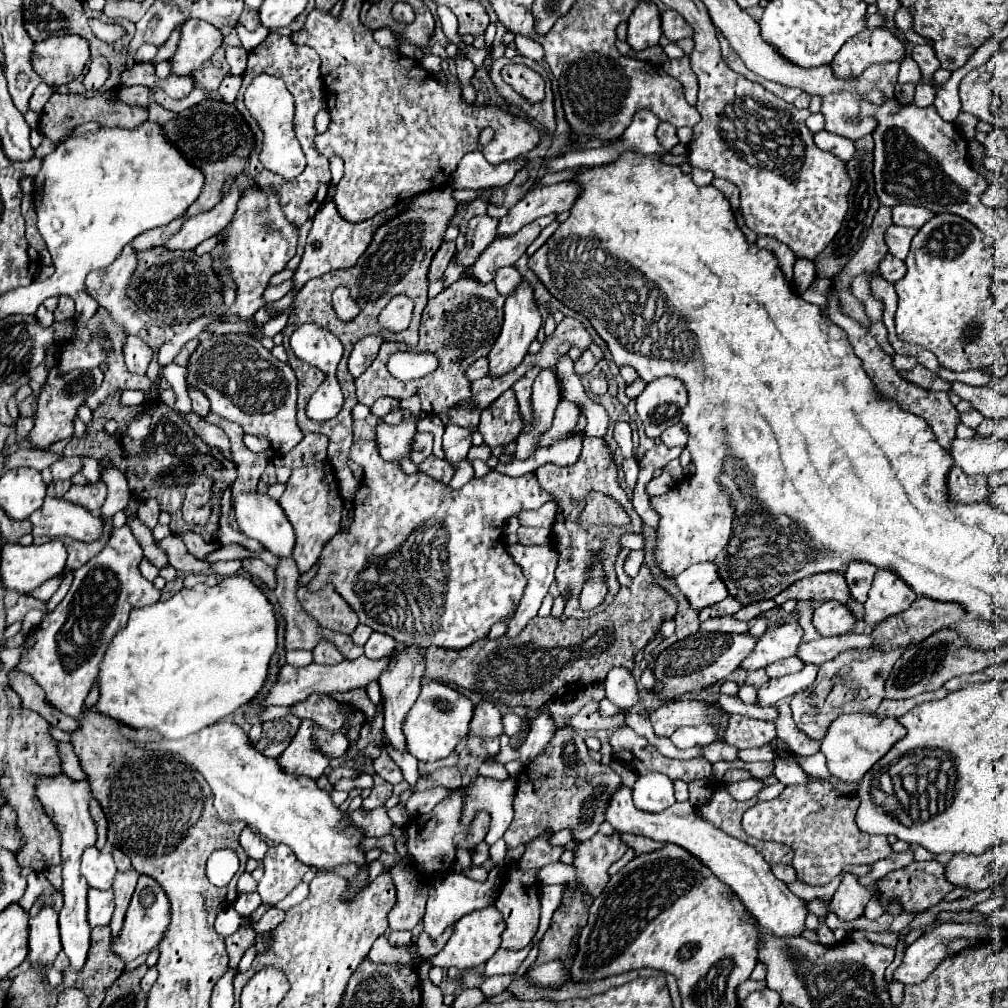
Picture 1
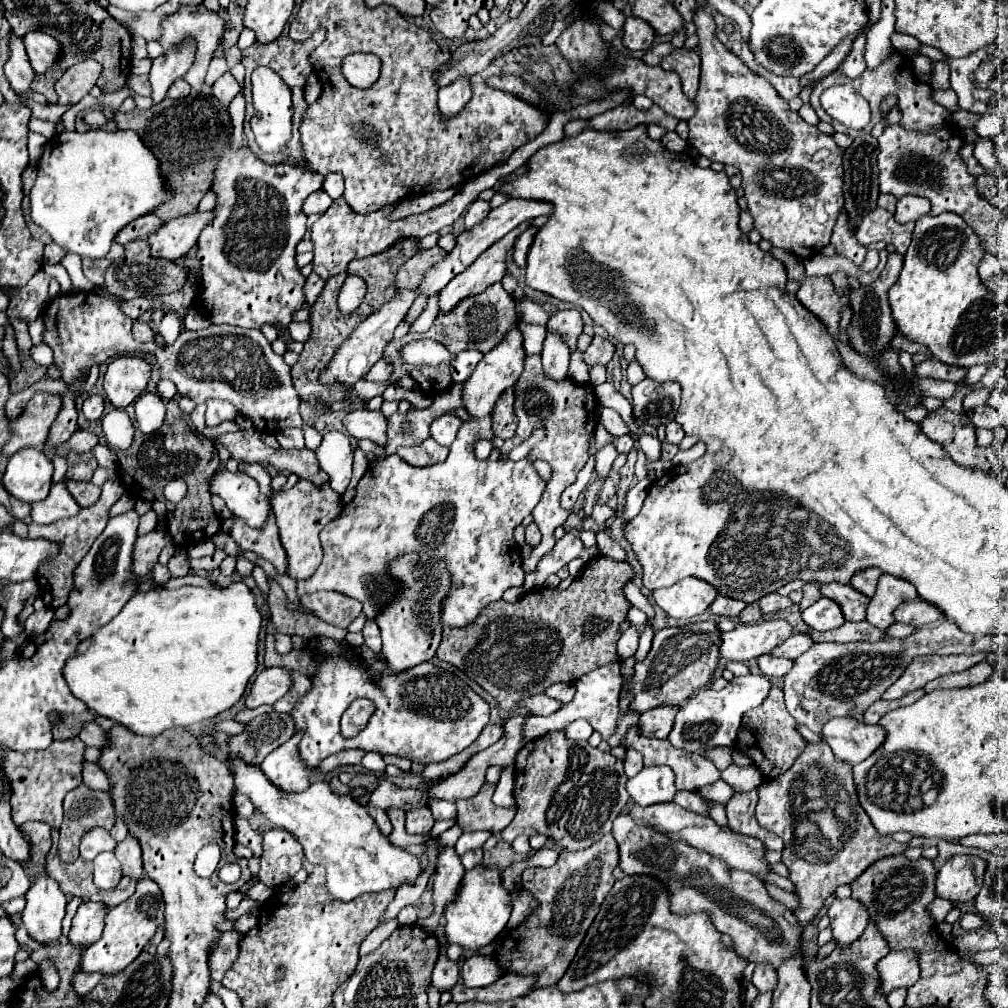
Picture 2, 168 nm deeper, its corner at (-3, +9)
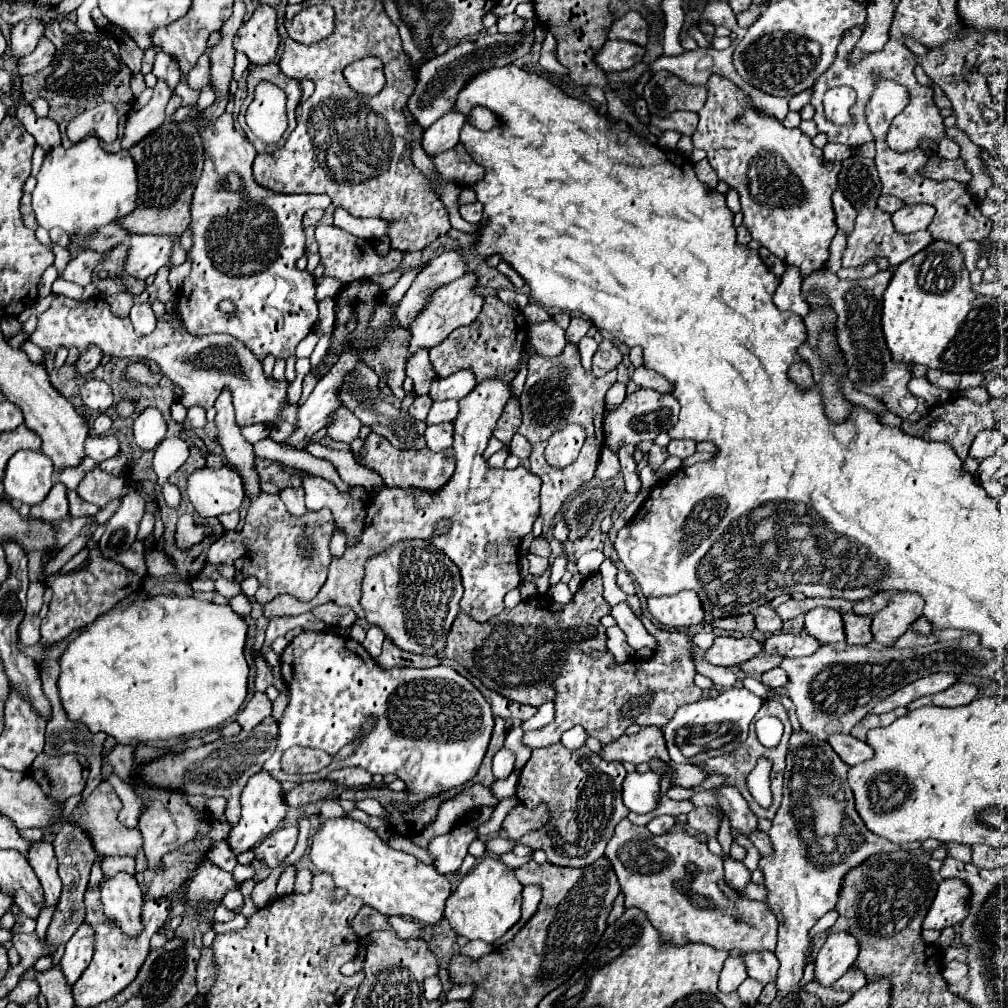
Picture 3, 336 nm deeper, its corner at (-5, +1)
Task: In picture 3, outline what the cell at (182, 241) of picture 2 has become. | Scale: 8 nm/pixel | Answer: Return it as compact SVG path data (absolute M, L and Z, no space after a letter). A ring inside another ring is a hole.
M133 234L129 242L129 256L127 256L127 272L145 280L147 276L155 274L159 268L171 262L175 236L161 234L161 236L147 236L147 234Z

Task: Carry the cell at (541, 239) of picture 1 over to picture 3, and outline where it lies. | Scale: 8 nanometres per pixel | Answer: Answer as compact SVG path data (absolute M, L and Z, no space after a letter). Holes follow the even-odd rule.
M501 260L501 262L499 262L497 270L501 270L501 272L503 272L503 274L505 274L513 284L515 284L515 288L523 288L523 286L525 286L525 282L521 280L521 276L519 276L519 274L511 268L511 264L507 264L505 260Z

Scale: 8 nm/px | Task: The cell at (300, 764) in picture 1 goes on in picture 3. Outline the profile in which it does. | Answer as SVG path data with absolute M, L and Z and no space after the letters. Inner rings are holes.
M261 770L255 776L249 778L249 782L247 782L243 794L241 794L241 808L243 808L241 820L229 834L229 844L231 844L231 850L235 854L251 850L255 844L259 844L259 840L267 838L279 826L279 822L285 818L289 804L285 802L281 782L277 778L273 778L269 772Z

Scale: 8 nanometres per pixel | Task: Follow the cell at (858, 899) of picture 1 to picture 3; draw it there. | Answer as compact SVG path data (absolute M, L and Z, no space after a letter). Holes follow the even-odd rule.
M831 932L815 960L815 980L831 986L859 956L859 940L849 932Z

